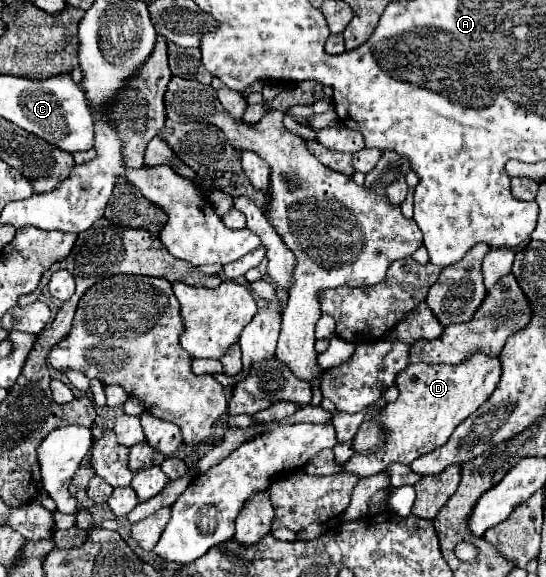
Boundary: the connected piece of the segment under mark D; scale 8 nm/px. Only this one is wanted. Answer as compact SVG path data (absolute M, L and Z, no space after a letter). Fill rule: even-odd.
M473 354L469 362L459 366L449 364L409 364L405 372L399 372L395 386L399 388L399 398L387 404L371 420L383 428L385 444L371 452L355 452L345 464L337 464L333 450L323 450L313 456L303 470L313 476L349 472L357 478L367 478L379 472L385 472L389 464L411 464L415 458L433 452L443 446L453 430L467 420L495 390L501 376L499 358L489 358L485 354Z

